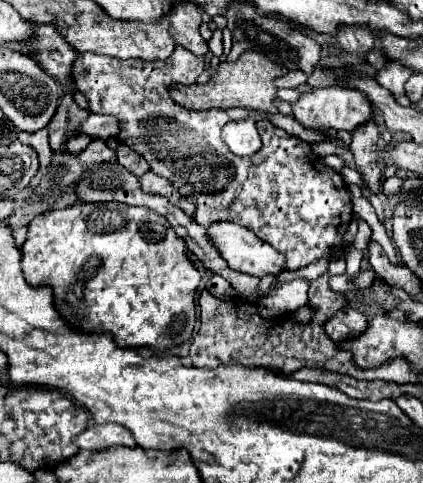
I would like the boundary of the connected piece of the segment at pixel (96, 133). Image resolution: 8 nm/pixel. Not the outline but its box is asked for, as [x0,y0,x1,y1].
[77,114,117,140]

